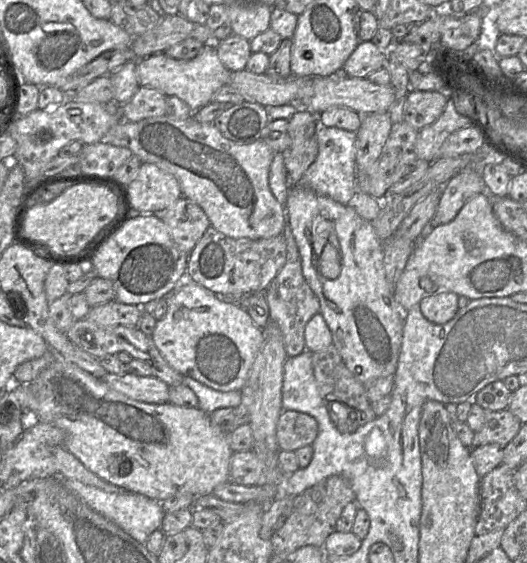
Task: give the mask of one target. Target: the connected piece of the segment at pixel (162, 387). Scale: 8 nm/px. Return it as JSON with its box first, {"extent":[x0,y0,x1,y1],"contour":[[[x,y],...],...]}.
{"extent":[98,373,170,404],"contour":[[[107,373],[98,379],[131,399],[153,404],[168,403],[170,386],[154,376],[142,377]]]}

